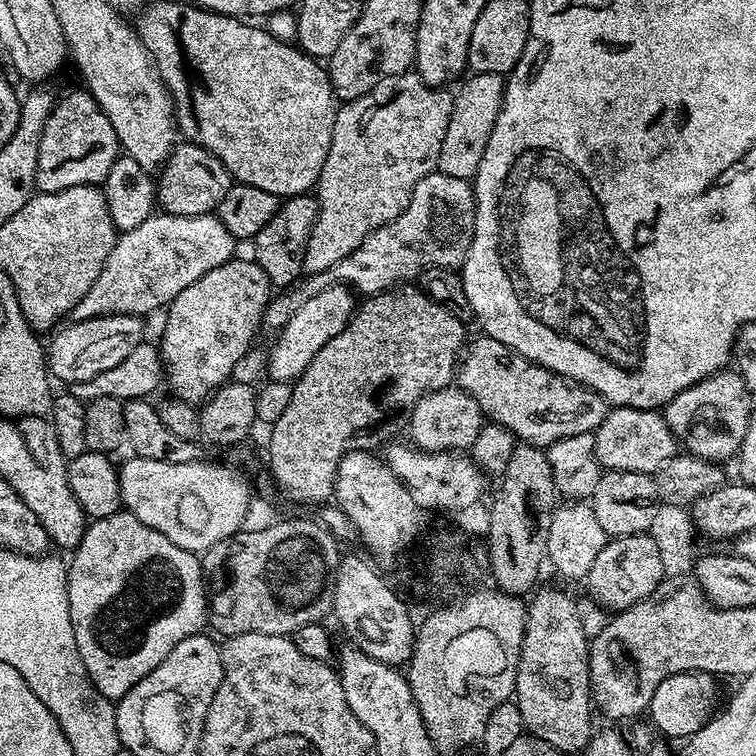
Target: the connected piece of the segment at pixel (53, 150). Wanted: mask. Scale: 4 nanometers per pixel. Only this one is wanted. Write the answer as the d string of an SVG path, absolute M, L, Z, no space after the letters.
M87 90L72 92L55 101L48 125L42 130L38 146L36 187L40 192L61 192L70 186L103 185L122 149L110 118Z

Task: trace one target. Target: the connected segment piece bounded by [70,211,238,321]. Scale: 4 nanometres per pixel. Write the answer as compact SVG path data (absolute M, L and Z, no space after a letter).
M166 211L153 214L142 222L142 226L134 226L134 230L122 232L117 235L114 250L110 250L110 258L106 258L106 266L102 266L102 274L94 278L94 286L86 292L82 302L78 302L70 313L73 321L89 320L99 316L117 316L130 314L141 318L147 317L147 312L156 312L167 309L190 282L198 282L202 274L210 274L218 266L237 255L238 241L235 236L226 230L219 215L207 216L175 216Z

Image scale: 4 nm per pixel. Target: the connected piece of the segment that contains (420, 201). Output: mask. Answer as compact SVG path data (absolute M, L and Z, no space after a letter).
M438 170L430 173L418 186L414 186L414 194L402 210L398 218L394 218L389 224L384 224L378 230L369 232L368 237L358 245L352 253L342 262L338 262L328 272L319 272L316 276L308 276L301 279L295 286L273 295L268 302L268 309L264 311L263 327L279 330L290 322L290 314L306 302L306 298L314 298L318 290L328 287L335 282L337 284L347 284L353 293L367 298L377 296L387 288L394 288L402 284L415 281L427 268L450 268L455 269L463 265L464 259L468 256L468 251L472 245L472 227L476 221L476 194L473 185L462 178L450 178Z

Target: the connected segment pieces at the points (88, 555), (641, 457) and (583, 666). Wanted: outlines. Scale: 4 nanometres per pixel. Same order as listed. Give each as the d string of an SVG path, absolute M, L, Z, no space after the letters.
M121 510L101 520L92 520L88 529L84 531L82 542L74 549L71 556L72 560L70 559L68 564L68 597L70 598L70 622L74 626L74 642L86 666L86 674L92 680L92 687L107 700L113 702L121 700L131 688L138 686L138 682L142 682L142 678L150 674L150 670L154 670L163 662L166 654L170 654L170 650L174 650L178 642L182 642L184 638L201 635L205 631L208 624L208 593L201 557L197 553L182 550L182 546L174 546L174 542L170 542L166 534L158 534L158 530L150 530L150 526L146 526L146 522L138 522L138 518L134 518L132 512Z
M609 407L602 426L594 433L594 450L601 469L610 472L646 472L655 474L670 457L677 455L676 435L666 426L663 415L651 408Z
M542 588L526 604L528 617L518 658L514 703L522 714L527 735L536 736L561 754L580 754L594 735L592 683L588 677L590 636L584 633L575 602L556 588Z

